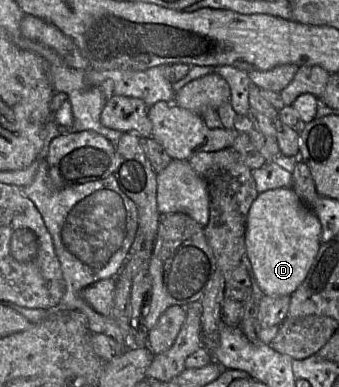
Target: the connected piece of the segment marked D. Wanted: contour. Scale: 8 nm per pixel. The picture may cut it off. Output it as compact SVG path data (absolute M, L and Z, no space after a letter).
M277 188L259 193L247 216L246 256L264 295L291 296L305 280L321 246L321 222L293 191Z

